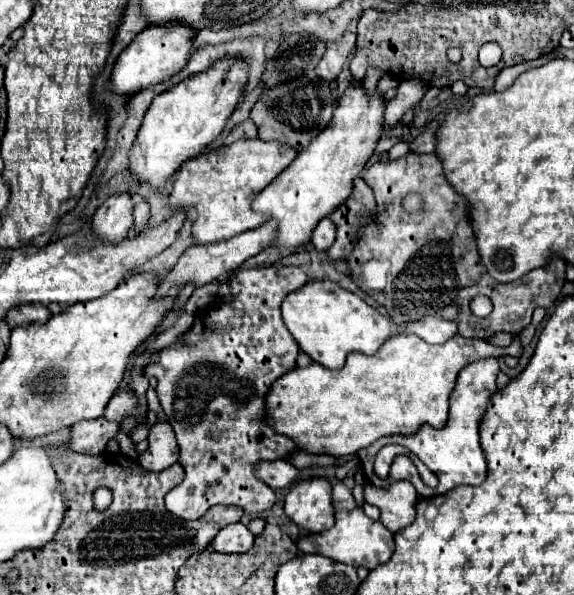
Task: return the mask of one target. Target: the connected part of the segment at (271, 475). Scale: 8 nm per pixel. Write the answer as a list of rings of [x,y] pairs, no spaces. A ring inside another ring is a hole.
[[[274,460],[274,462],[262,462],[256,470],[258,478],[264,480],[270,488],[284,488],[288,484],[294,484],[298,480],[298,468],[292,466],[288,460]]]

